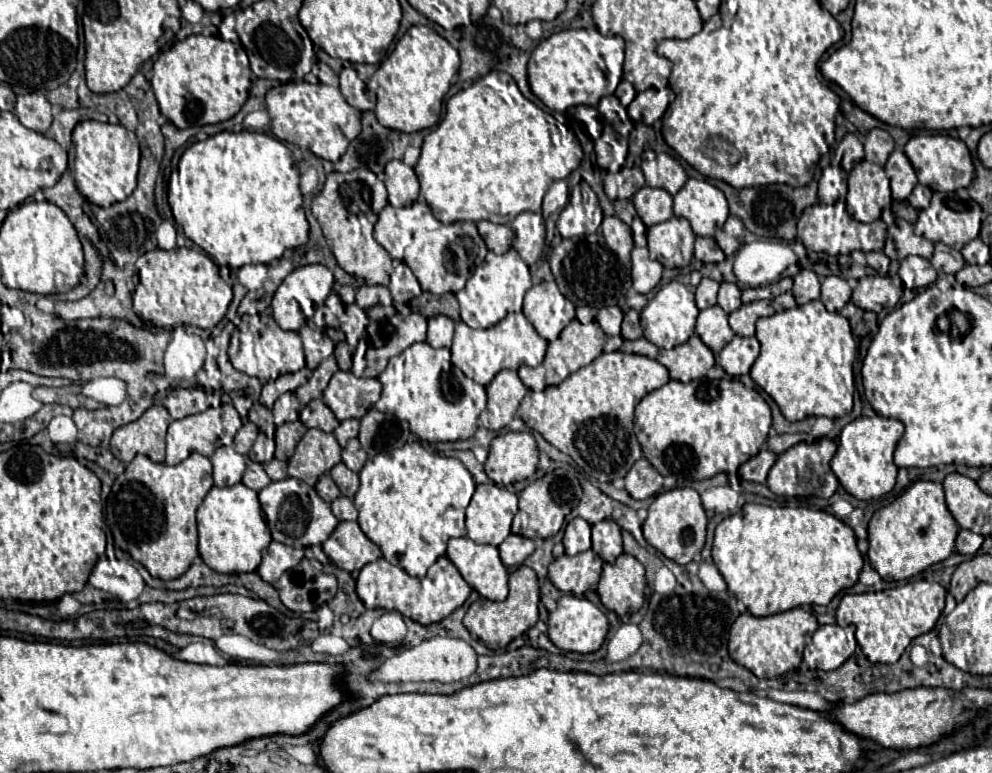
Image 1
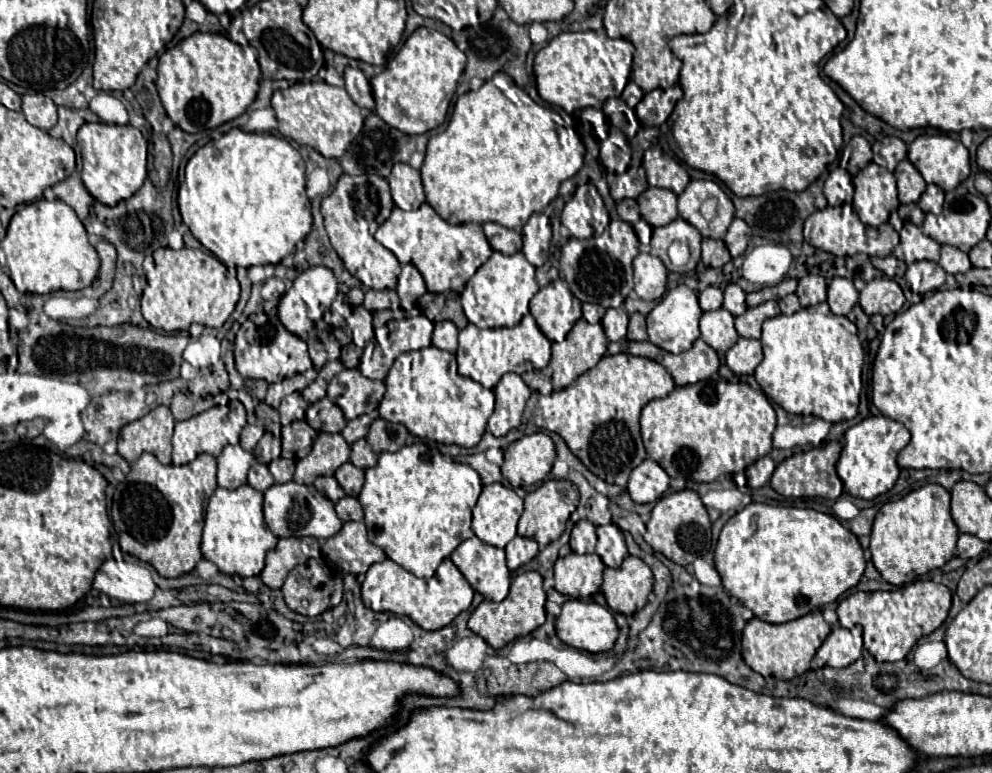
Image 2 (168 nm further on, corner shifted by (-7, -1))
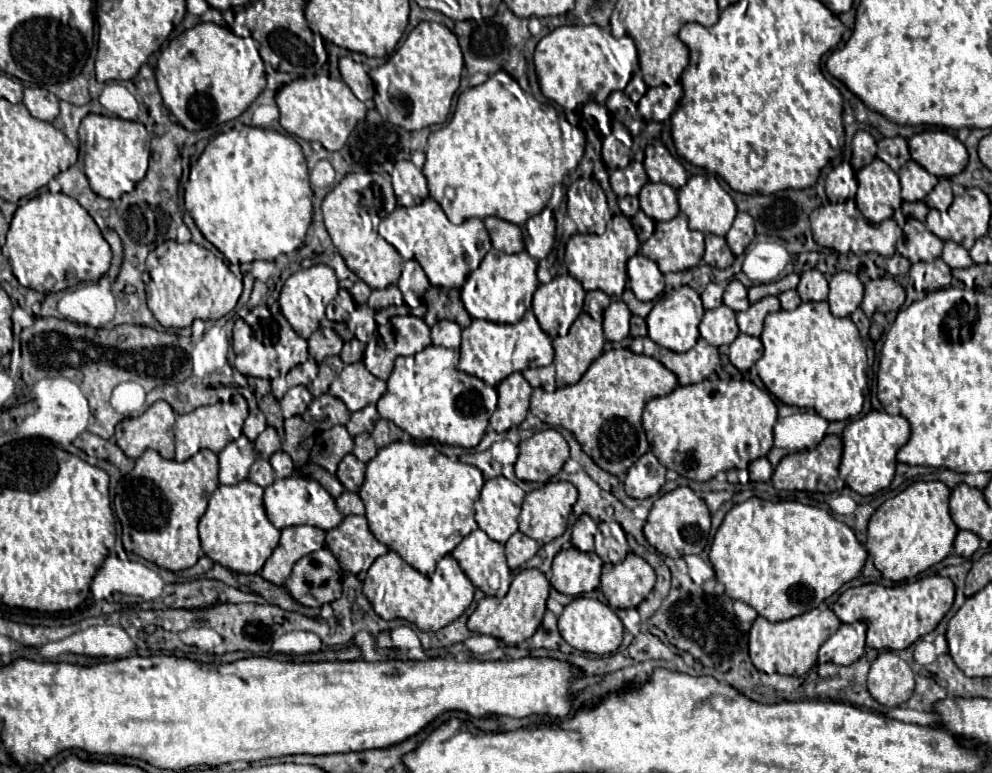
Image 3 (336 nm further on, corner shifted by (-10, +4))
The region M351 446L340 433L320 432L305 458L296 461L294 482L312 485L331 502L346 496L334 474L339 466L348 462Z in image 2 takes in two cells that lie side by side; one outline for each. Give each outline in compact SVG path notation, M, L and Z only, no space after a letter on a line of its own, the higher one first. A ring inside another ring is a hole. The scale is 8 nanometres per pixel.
M320 432L305 458L296 461L294 482L313 485L316 478L334 476L339 466L348 462L351 446L340 433Z
M334 476L318 477L312 486L334 503L346 496L346 492L341 488L341 485L339 485Z

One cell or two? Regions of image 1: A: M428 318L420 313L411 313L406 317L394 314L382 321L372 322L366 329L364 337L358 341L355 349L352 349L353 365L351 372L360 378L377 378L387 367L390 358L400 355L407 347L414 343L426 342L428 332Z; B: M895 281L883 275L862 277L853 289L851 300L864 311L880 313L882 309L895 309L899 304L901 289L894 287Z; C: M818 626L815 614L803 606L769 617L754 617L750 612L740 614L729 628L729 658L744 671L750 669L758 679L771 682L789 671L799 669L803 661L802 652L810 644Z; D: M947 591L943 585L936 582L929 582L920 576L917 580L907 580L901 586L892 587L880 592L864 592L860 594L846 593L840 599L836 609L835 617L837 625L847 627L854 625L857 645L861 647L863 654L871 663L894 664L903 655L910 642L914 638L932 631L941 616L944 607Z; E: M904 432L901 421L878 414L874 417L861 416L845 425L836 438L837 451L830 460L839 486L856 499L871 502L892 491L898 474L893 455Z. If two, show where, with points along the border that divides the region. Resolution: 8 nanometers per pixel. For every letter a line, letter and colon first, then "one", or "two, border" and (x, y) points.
A: one
B: one
C: one
D: one
E: one

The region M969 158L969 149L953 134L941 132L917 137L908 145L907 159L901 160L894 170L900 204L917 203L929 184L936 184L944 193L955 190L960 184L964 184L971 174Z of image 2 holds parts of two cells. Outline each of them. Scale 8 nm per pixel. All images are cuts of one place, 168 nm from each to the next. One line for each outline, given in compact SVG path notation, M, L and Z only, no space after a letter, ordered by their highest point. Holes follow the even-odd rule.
M944 132L931 136L921 135L908 145L907 159L919 170L925 183L927 185L936 184L942 188L944 193L955 190L960 184L967 181L971 174L969 158L969 149L963 146L953 134Z
M901 160L895 167L894 175L898 188L900 204L917 203L926 186L919 170L910 160Z

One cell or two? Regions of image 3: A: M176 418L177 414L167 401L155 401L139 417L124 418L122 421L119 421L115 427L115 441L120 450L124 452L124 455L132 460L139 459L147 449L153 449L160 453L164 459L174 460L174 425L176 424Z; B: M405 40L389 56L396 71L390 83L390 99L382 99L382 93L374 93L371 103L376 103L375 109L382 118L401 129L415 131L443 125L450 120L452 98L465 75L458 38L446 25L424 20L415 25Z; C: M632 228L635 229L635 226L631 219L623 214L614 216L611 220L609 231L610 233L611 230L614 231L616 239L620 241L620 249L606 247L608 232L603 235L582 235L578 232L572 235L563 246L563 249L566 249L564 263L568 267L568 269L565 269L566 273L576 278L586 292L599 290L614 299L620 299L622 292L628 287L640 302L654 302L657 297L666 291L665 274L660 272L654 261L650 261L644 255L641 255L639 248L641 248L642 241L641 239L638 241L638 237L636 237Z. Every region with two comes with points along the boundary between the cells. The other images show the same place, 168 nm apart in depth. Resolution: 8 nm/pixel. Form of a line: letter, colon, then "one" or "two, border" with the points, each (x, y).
A: one
B: one
C: two, border (639, 253), (634, 254), (625, 263), (626, 284), (628, 286)

